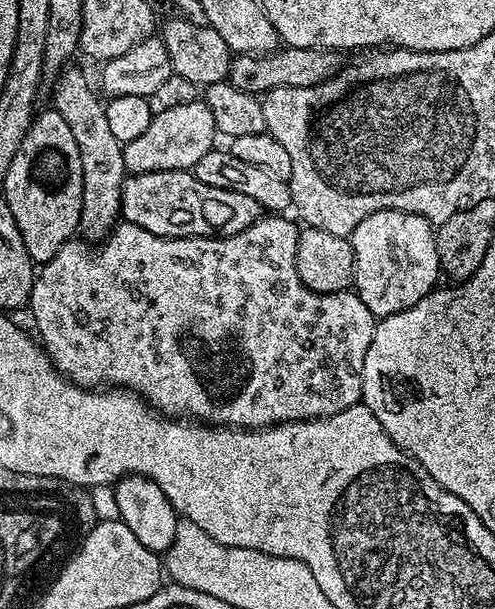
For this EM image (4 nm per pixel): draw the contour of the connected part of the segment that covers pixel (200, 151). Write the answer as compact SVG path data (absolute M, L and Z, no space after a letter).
M201 99L184 102L184 106L176 106L172 110L155 112L150 117L148 130L144 130L140 138L125 141L127 169L131 173L193 170L204 154L215 151L214 136L218 135L212 110Z

